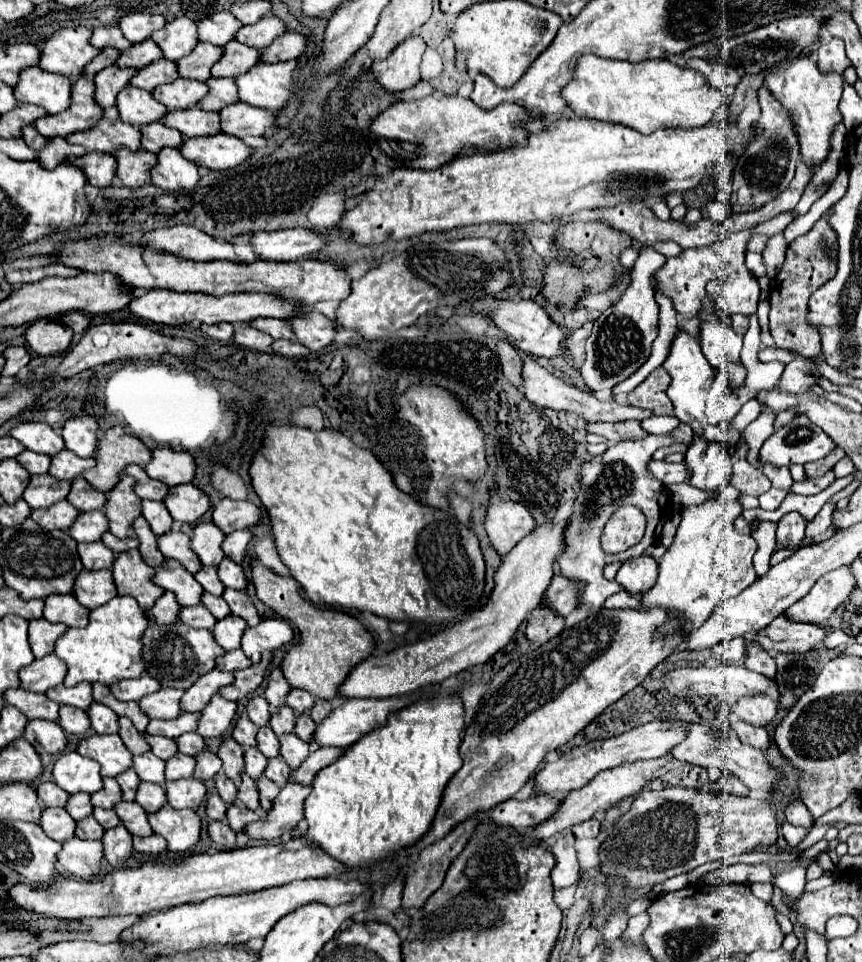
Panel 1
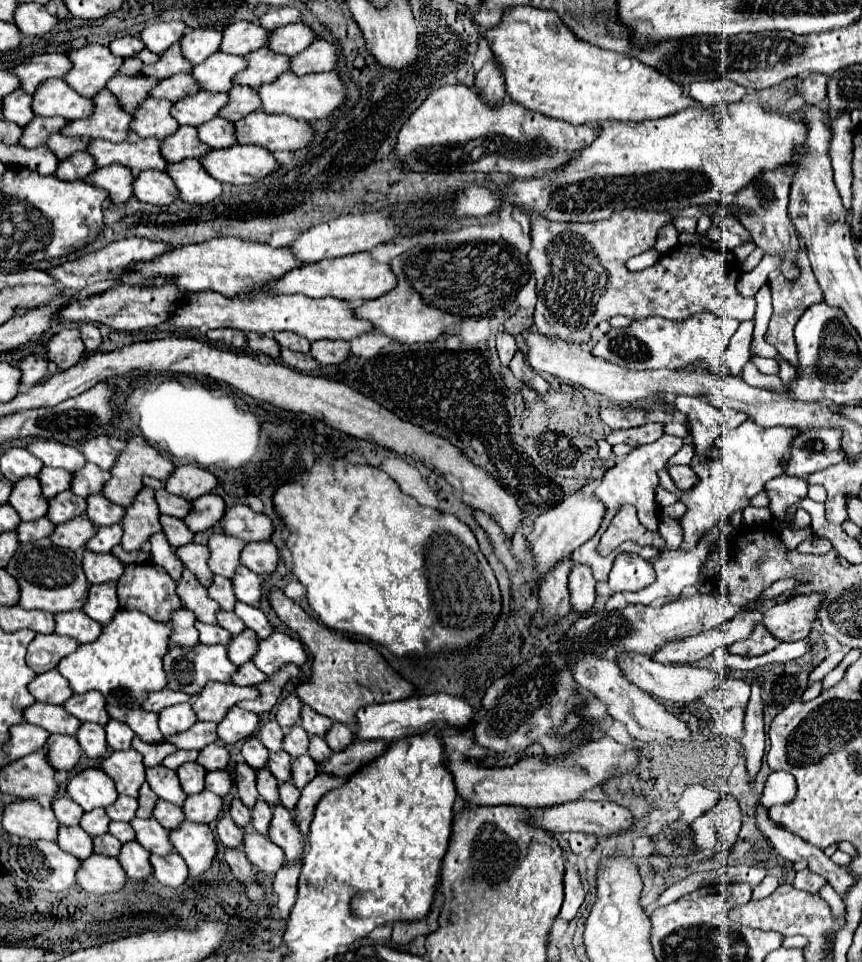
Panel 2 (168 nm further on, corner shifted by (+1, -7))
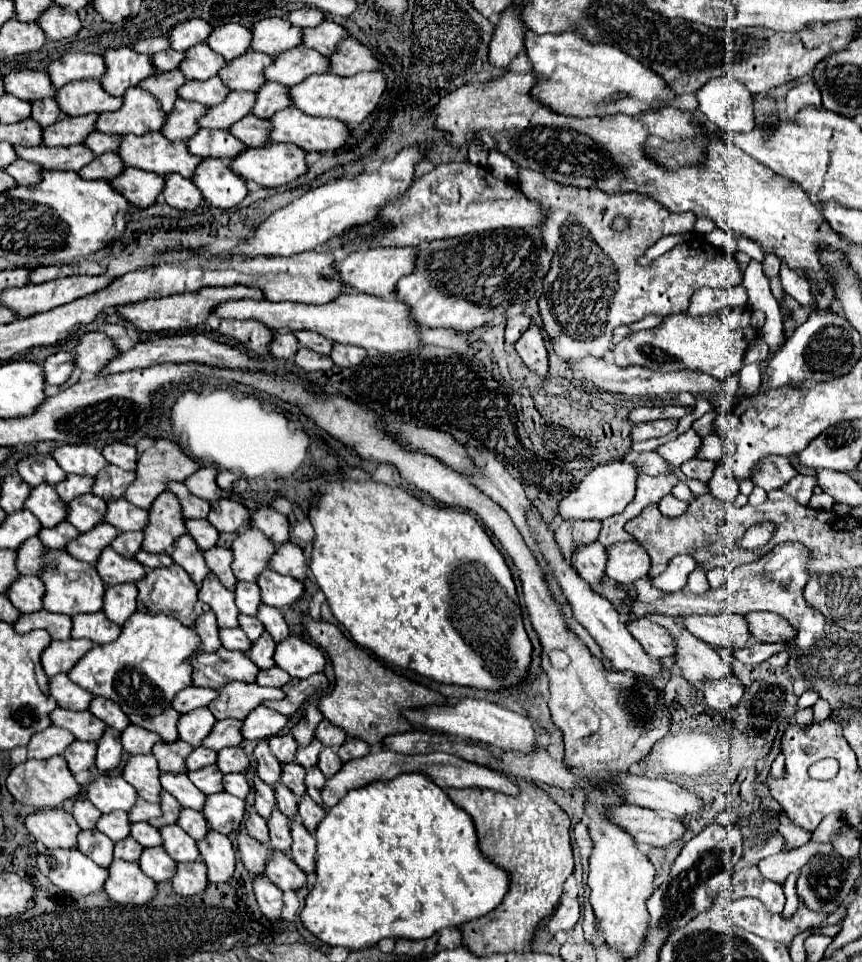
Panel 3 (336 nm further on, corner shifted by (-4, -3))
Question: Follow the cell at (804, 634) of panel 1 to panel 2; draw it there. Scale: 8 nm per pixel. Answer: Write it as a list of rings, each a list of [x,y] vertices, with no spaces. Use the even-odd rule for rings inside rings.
[[[763,624],[757,626],[757,630],[753,632],[753,638],[747,638],[745,642],[737,642],[733,646],[729,646],[729,652],[733,654],[741,654],[741,656],[761,656],[765,652],[775,650],[779,644],[783,644],[779,638],[775,638]]]

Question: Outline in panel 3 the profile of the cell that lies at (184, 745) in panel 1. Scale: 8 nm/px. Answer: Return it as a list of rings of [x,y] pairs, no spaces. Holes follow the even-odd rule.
[[[226,748],[218,752],[218,768],[224,774],[230,772],[246,772],[250,766],[250,758],[246,756],[246,752],[242,748]]]

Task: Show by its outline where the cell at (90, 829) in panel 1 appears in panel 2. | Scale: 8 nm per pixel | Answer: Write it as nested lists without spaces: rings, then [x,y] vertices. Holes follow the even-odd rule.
[[[103,834],[103,836],[93,838],[93,850],[95,850],[95,854],[117,856],[119,848],[121,848],[121,842],[115,836],[111,836],[111,834]]]

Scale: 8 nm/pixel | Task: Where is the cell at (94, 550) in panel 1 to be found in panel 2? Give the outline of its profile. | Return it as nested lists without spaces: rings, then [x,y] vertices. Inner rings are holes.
[[[85,550],[83,570],[89,584],[103,584],[109,580],[117,580],[123,574],[123,564],[113,554],[97,554]]]

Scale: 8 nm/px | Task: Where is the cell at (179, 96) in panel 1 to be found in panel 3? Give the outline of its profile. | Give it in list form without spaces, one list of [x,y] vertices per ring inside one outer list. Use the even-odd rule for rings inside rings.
[[[230,92],[230,98],[226,98],[226,102],[208,110],[208,114],[206,114],[206,118],[202,118],[200,126],[228,130],[234,122],[238,122],[250,114],[254,102],[256,102],[256,92]]]

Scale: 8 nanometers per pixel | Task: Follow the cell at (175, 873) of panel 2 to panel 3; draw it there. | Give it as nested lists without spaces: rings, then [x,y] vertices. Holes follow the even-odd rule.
[[[204,862],[178,864],[178,874],[172,878],[172,888],[180,896],[198,896],[208,888],[208,868]]]

